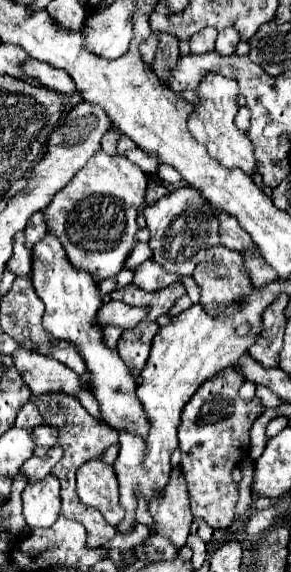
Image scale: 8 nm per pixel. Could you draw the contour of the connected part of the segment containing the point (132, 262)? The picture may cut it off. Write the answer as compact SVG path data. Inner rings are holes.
M138 242L138 244L132 248L132 254L128 256L128 262L124 262L124 264L126 264L124 268L134 270L138 264L142 264L142 262L144 262L144 260L148 260L148 258L150 258L150 246L148 246L148 244Z

